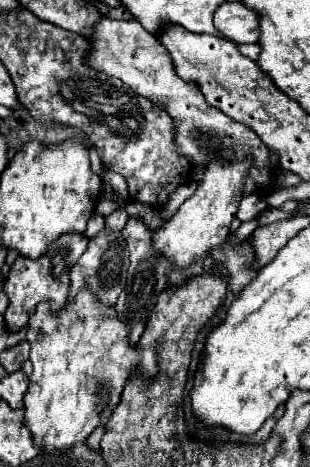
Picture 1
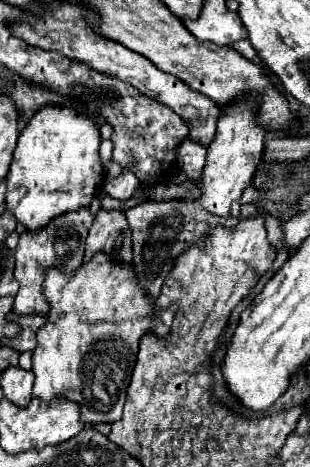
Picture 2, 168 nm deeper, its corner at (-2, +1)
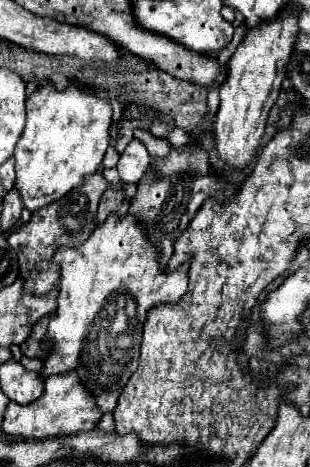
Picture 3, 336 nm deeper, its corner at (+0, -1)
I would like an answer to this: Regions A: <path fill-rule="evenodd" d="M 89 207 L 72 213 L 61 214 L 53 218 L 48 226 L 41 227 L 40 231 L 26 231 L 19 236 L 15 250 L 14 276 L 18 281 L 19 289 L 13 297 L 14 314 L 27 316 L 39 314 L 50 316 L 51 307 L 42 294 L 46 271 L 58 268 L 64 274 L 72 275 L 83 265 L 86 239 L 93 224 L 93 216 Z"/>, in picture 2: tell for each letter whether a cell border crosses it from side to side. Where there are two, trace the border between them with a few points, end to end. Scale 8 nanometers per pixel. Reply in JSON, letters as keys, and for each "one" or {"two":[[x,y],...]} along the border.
{"A":"one"}

